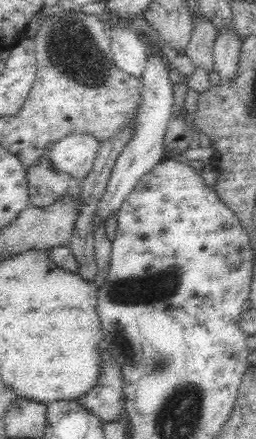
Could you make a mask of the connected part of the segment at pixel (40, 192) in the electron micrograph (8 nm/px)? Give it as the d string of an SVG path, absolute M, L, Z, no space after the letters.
M49 149L26 171L28 179L28 199L37 207L49 206L65 193L78 197L81 192L80 180L67 172L57 171L49 161Z

